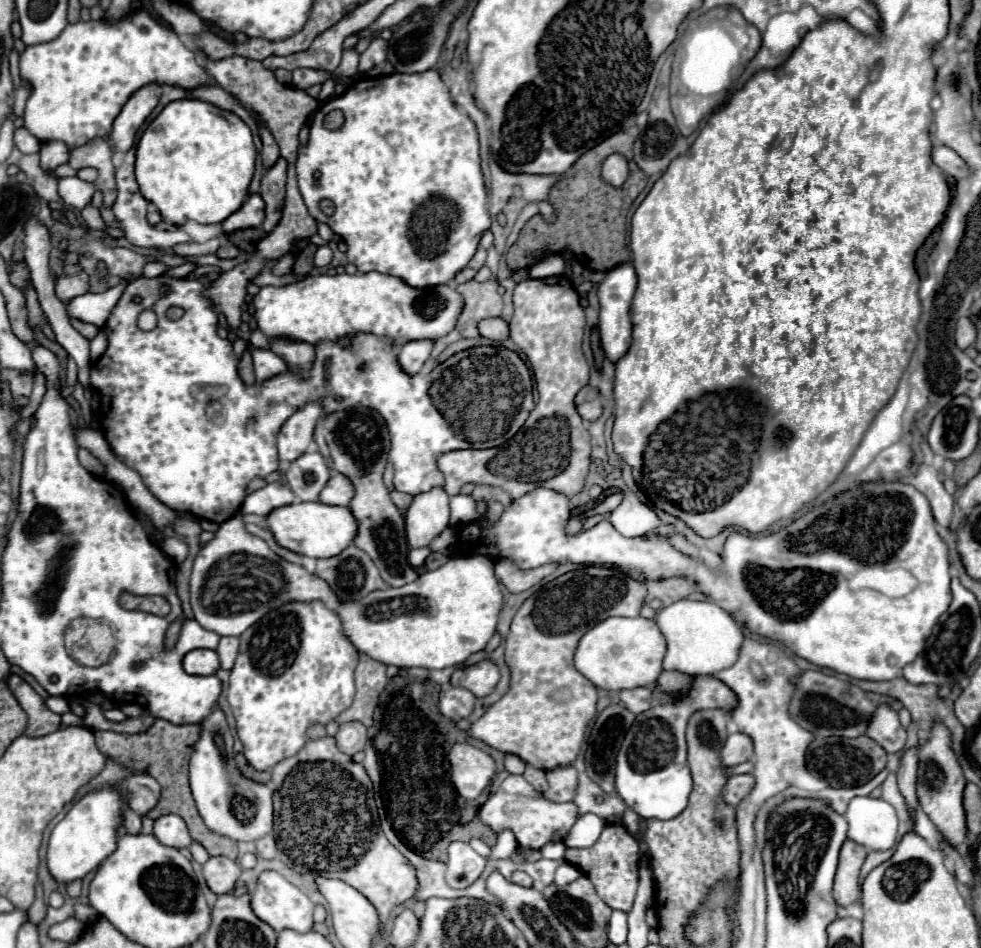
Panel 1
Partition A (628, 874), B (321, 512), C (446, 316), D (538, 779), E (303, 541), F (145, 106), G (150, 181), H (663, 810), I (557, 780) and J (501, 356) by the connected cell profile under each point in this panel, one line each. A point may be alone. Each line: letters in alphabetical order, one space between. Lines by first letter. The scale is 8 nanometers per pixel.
A
B E
C
D
F
G
H
I
J

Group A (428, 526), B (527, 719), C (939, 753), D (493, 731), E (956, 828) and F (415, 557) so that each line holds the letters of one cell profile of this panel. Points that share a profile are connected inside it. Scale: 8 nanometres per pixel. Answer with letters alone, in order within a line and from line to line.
A
B D
C E
F

